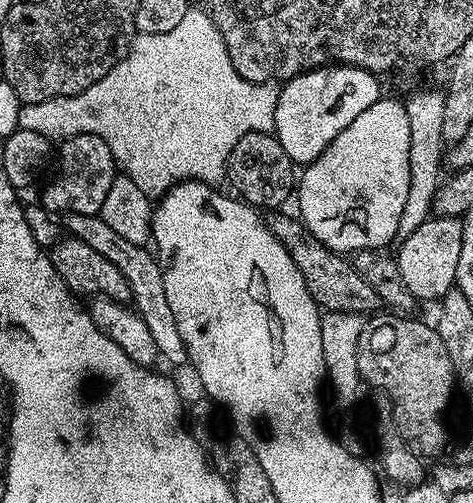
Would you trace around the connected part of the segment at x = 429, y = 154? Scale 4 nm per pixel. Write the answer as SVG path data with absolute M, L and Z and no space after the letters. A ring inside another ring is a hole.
M417 89L409 98L404 98L403 104L407 111L407 127L411 130L411 187L407 187L407 204L403 206L403 216L399 218L399 231L397 237L403 239L419 227L419 223L429 220L433 211L433 199L435 191L440 184L441 161L443 165L443 152L446 150L447 143L443 139L443 103L445 102L444 92L438 89Z

